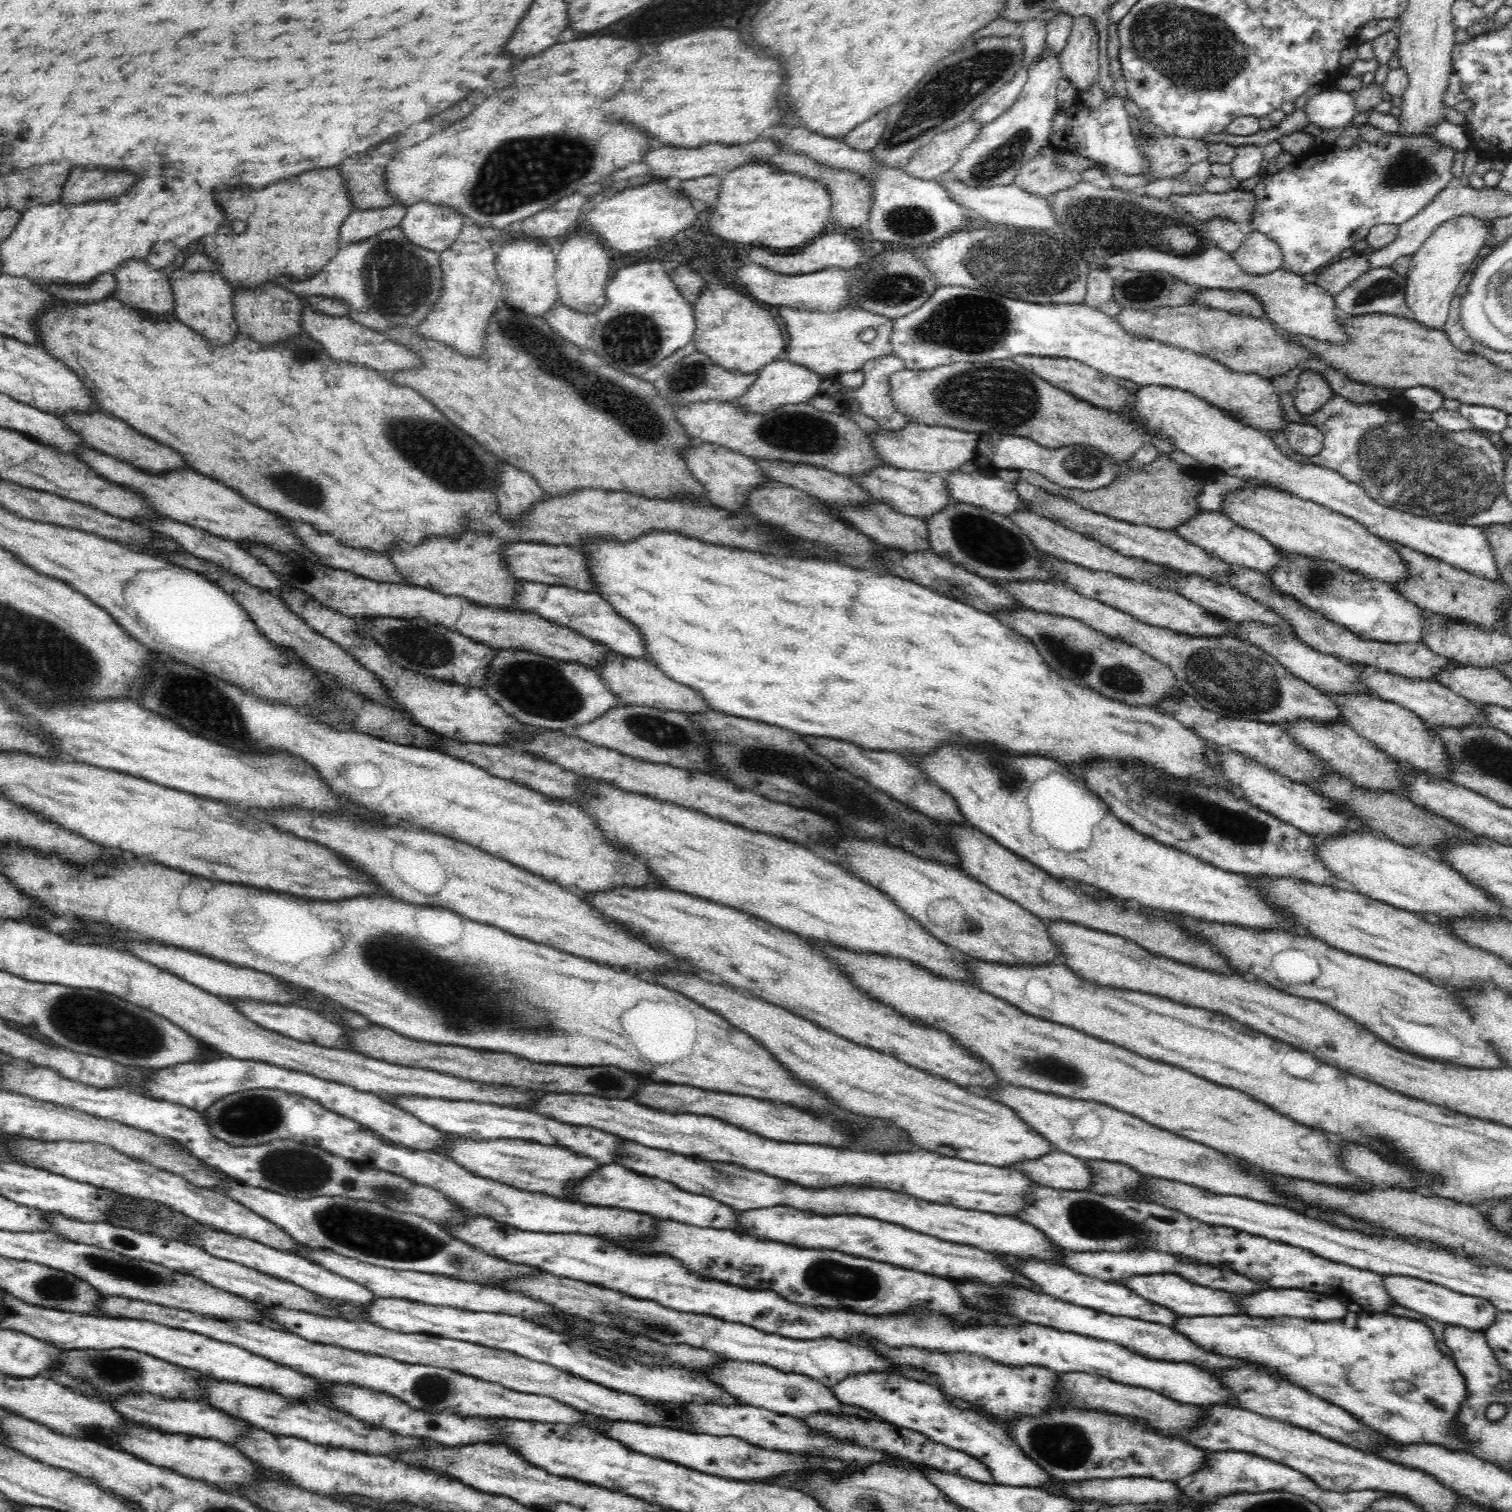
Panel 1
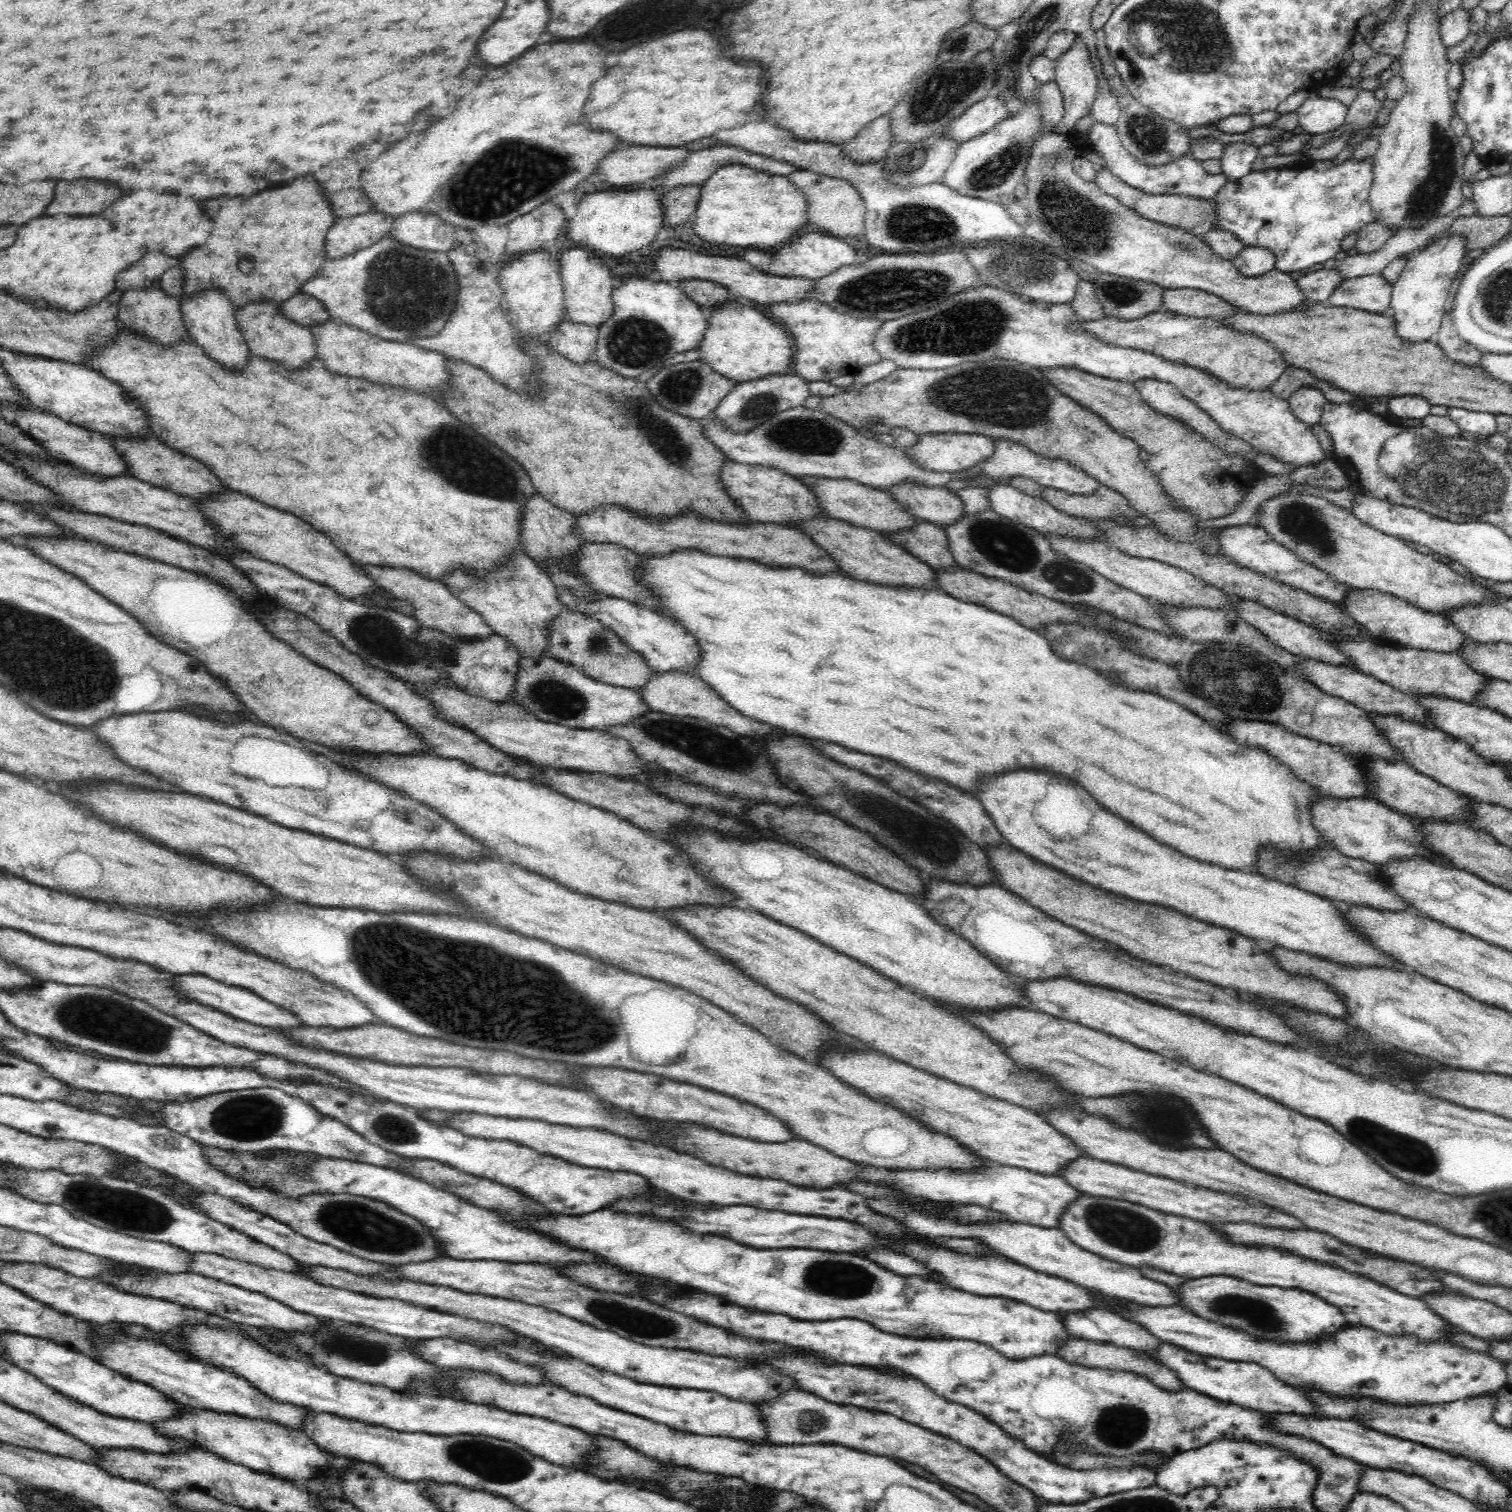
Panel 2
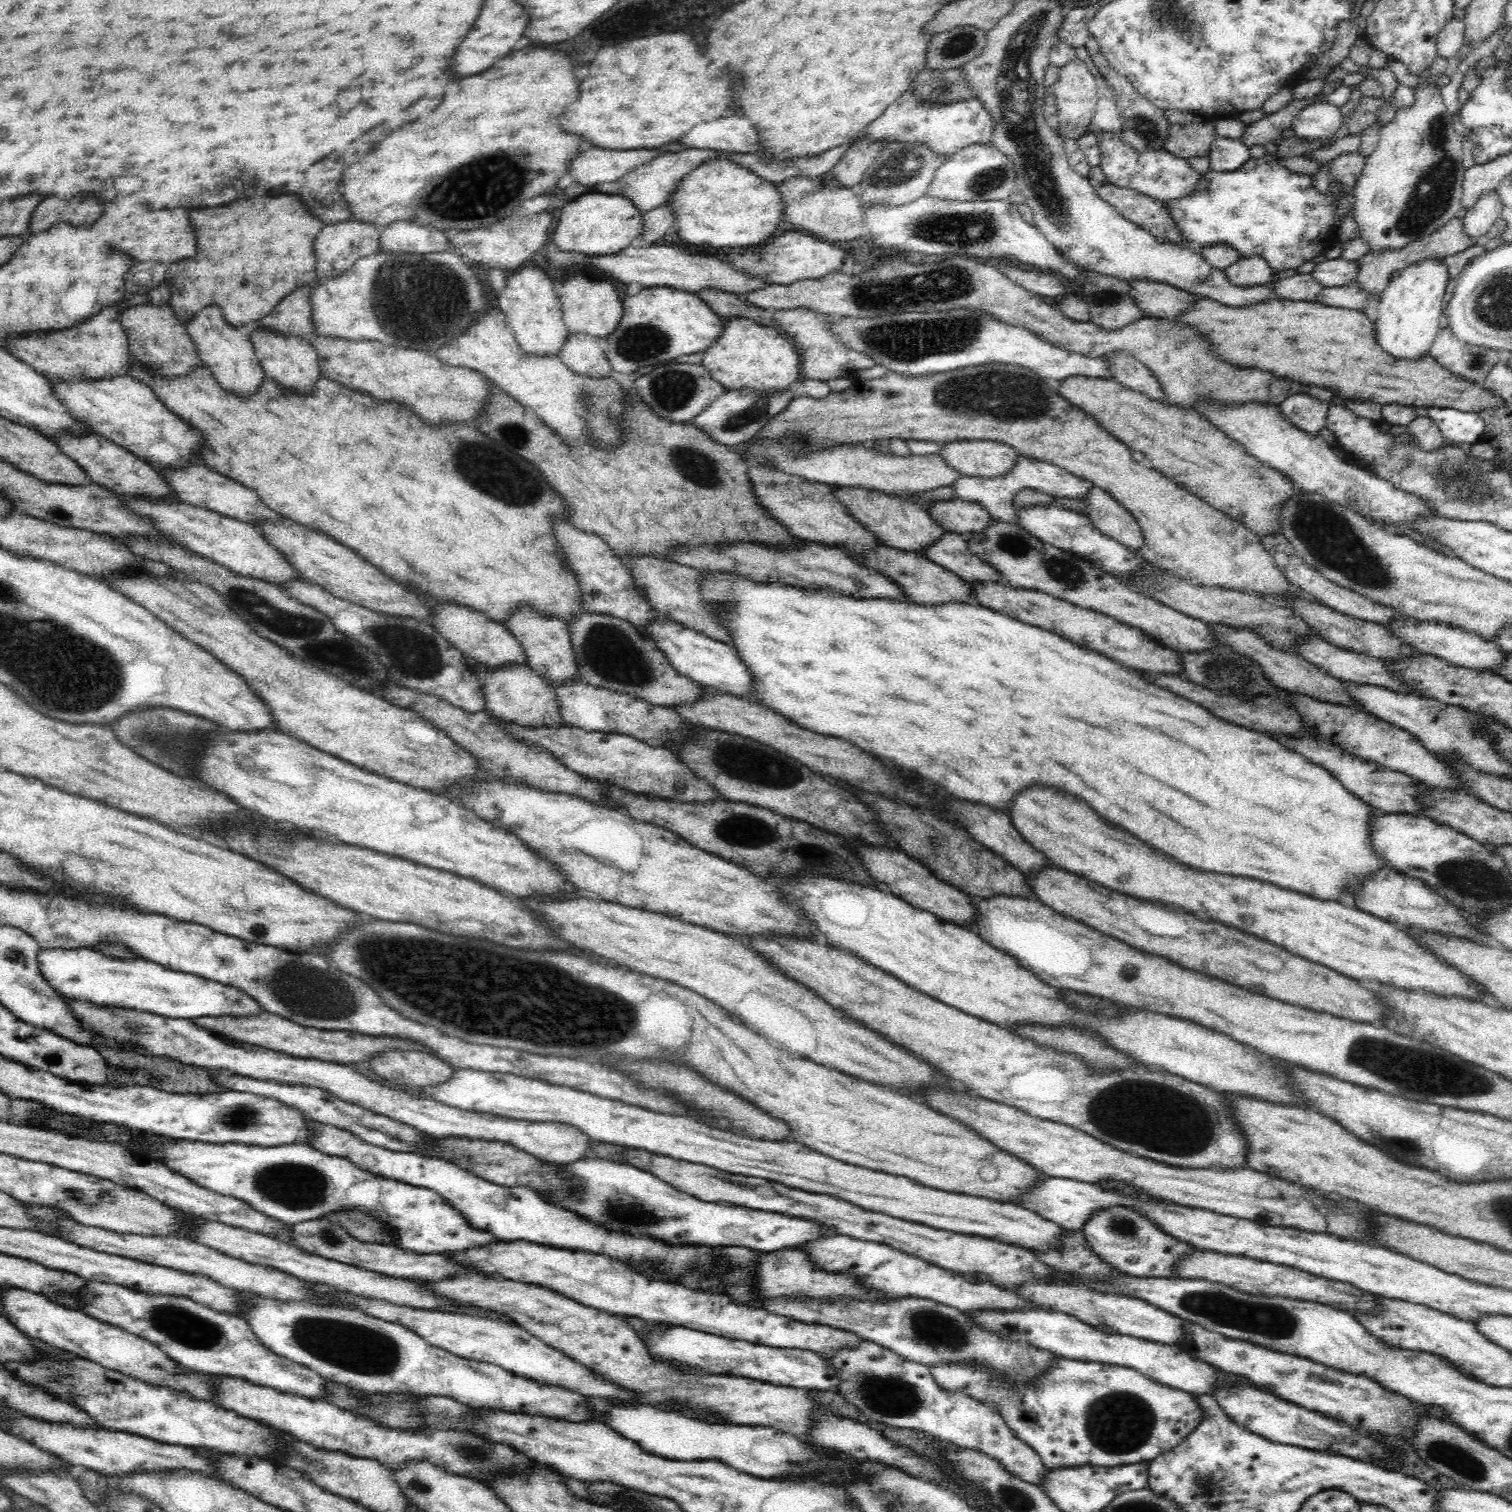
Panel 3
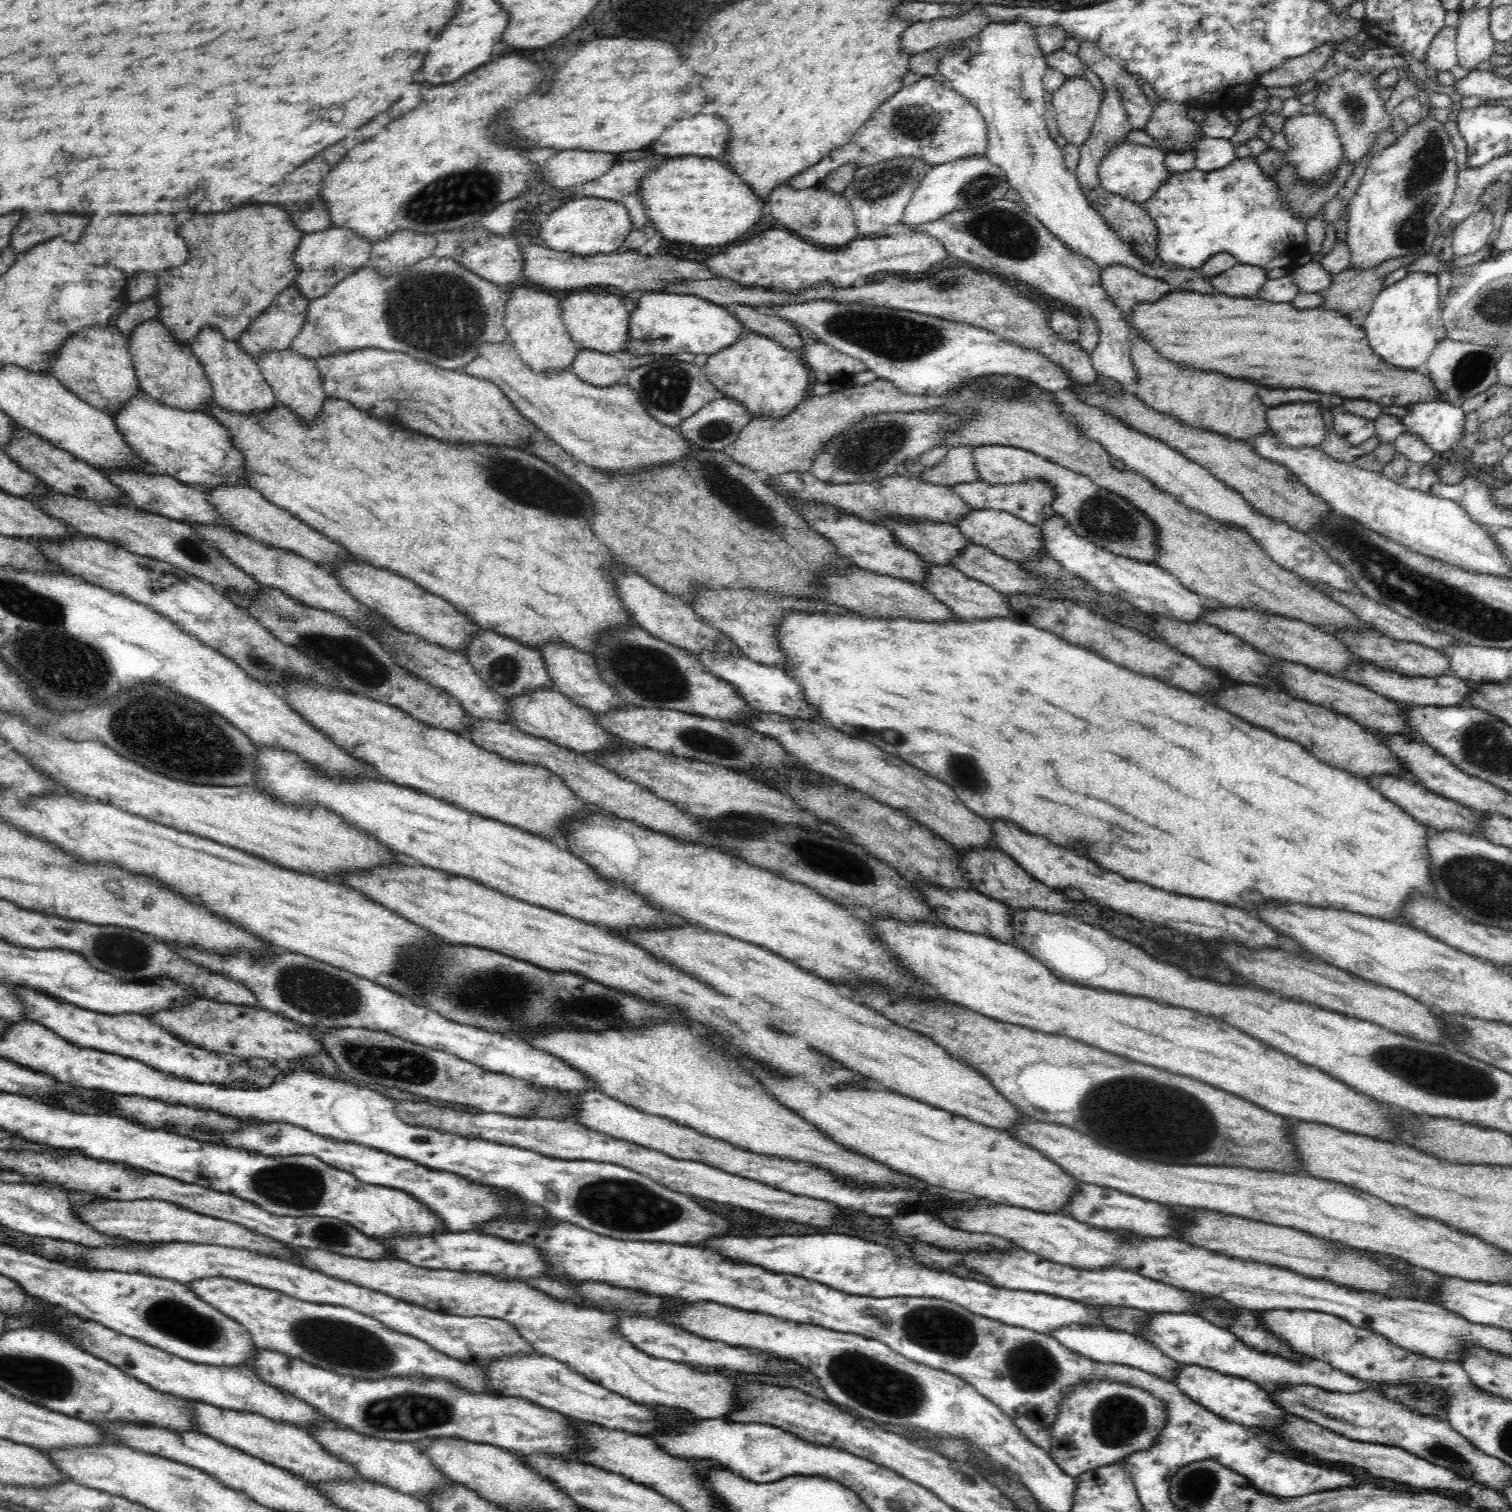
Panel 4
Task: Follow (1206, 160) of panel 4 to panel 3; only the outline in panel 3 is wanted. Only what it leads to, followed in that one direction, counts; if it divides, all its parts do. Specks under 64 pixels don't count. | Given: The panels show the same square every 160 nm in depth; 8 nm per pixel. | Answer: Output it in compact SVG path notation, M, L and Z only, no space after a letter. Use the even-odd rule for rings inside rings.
M1217 137L1210 149L1212 171L1231 173L1250 160L1250 147L1240 139Z

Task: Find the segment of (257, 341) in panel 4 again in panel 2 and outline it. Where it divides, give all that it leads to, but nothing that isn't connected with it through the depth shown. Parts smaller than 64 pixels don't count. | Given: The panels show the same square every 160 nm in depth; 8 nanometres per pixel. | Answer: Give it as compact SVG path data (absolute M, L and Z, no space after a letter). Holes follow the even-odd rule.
M298 293L281 303L281 313L290 320L306 327L312 327L316 324L324 324L331 318L317 298L306 293Z

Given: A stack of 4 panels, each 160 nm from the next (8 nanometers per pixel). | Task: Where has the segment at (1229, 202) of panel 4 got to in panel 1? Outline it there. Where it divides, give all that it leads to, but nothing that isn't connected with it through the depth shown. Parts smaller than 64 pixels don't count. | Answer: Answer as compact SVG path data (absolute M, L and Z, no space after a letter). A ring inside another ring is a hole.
M1390 133L1384 134L1376 143L1368 143L1359 137L1358 144L1346 149L1334 143L1317 146L1293 157L1285 167L1253 188L1258 197L1259 212L1245 228L1263 232L1278 244L1283 254L1282 269L1302 277L1319 272L1331 258L1364 240L1373 226L1401 225L1420 213L1450 184L1454 177L1455 153L1451 146L1436 141L1436 138L1402 137Z

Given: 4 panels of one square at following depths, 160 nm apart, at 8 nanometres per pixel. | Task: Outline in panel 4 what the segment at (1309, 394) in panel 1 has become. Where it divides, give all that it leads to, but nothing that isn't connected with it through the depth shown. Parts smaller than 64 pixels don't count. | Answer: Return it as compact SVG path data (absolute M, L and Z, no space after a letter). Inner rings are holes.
M1288 402L1267 410L1269 430L1292 448L1318 446L1328 432L1320 402Z

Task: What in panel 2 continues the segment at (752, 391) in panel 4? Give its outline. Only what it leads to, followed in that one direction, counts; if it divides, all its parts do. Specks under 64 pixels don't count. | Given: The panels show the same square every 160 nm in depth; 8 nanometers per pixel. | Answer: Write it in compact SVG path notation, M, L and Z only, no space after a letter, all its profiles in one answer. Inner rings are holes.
M726 300L706 311L706 332L696 348L699 358L732 382L748 382L768 374L784 374L790 366L794 343L782 327L768 319L762 309L747 301Z

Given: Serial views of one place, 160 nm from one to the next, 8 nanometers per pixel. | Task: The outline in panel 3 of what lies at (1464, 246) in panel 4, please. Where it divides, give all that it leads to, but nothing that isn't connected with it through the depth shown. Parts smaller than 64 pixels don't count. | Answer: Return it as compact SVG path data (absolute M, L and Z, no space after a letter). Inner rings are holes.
M1497 189L1488 191L1463 216L1463 233L1470 238L1484 238L1484 234L1501 217L1504 210Z

